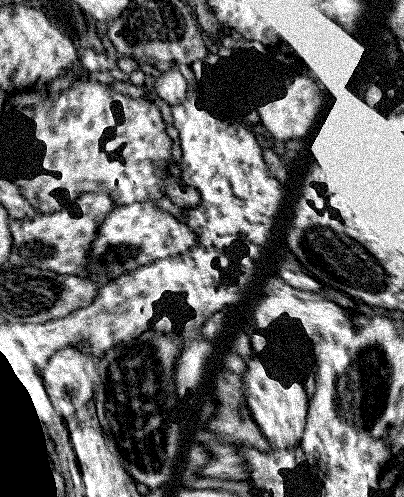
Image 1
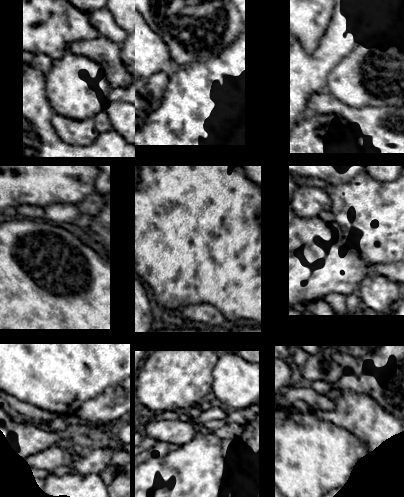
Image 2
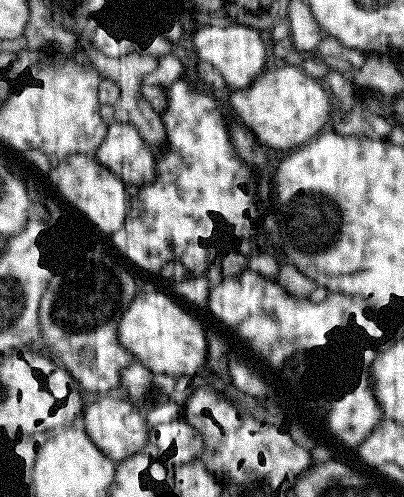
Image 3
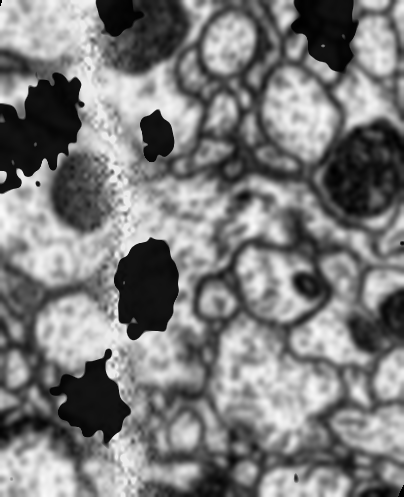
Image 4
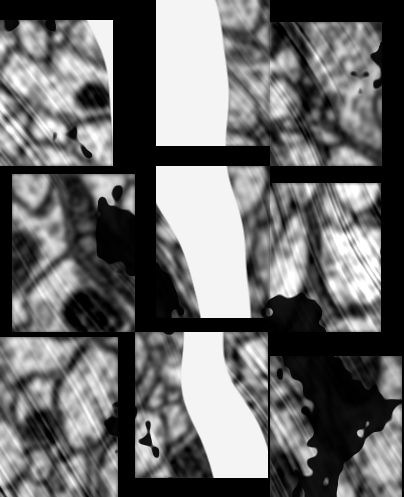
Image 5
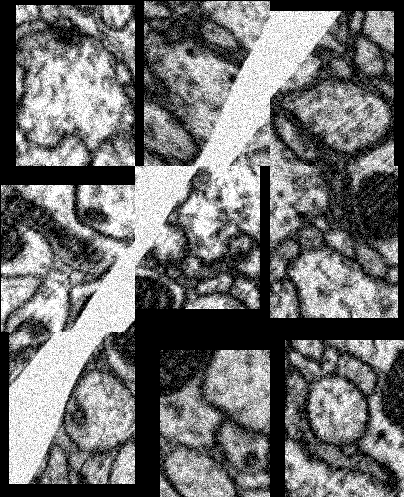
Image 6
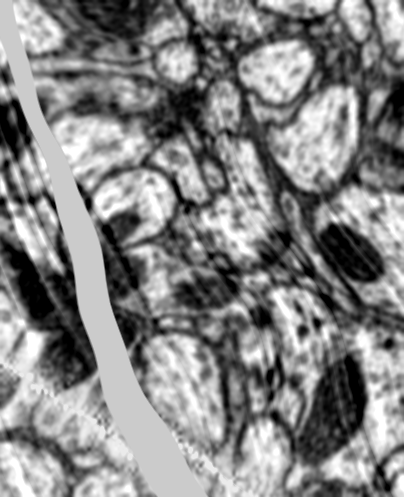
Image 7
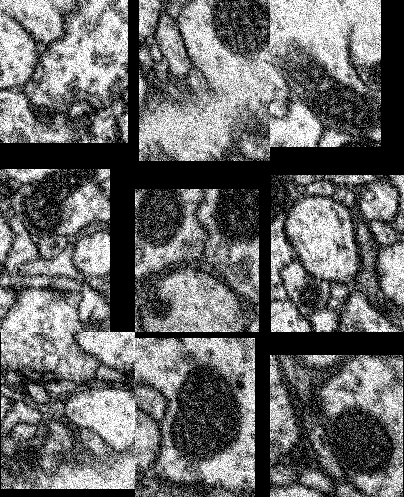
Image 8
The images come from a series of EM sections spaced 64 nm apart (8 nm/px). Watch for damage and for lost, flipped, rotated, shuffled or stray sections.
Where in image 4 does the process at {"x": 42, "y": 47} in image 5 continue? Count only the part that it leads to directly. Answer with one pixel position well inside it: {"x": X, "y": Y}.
{"x": 391, "y": 472}

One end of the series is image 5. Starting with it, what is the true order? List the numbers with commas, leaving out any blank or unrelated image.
5, 7, 8, 3, 6, 4, 2, 1

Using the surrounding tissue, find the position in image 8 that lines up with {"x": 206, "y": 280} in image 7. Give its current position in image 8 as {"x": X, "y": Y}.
{"x": 73, "y": 121}

